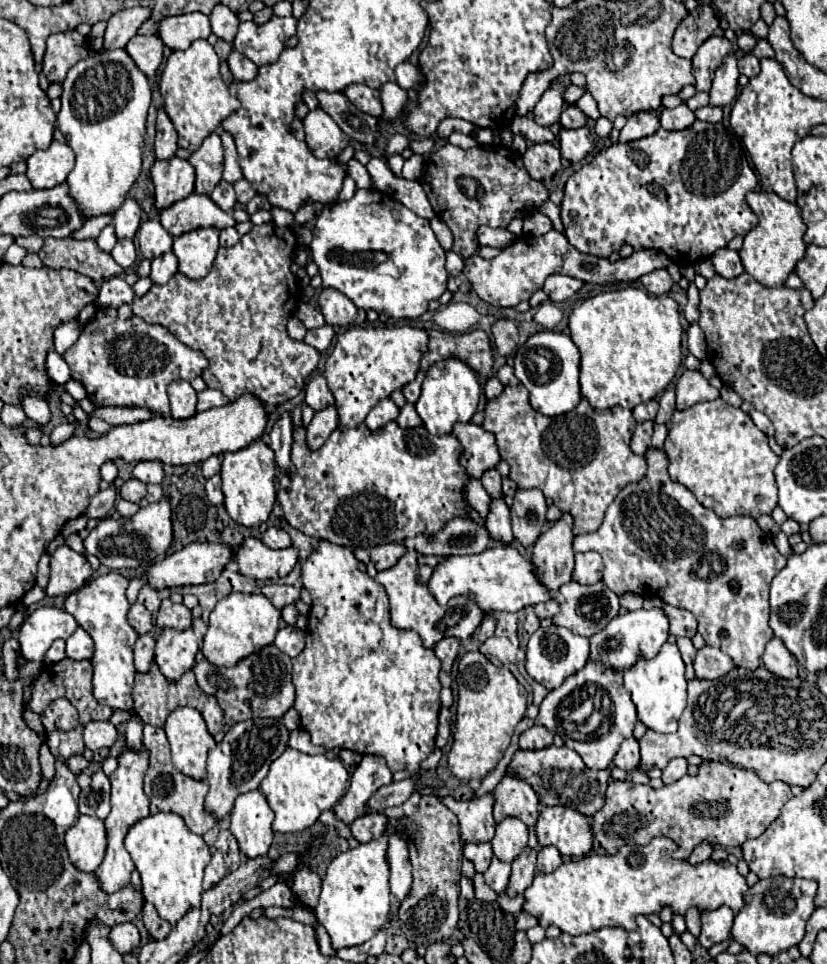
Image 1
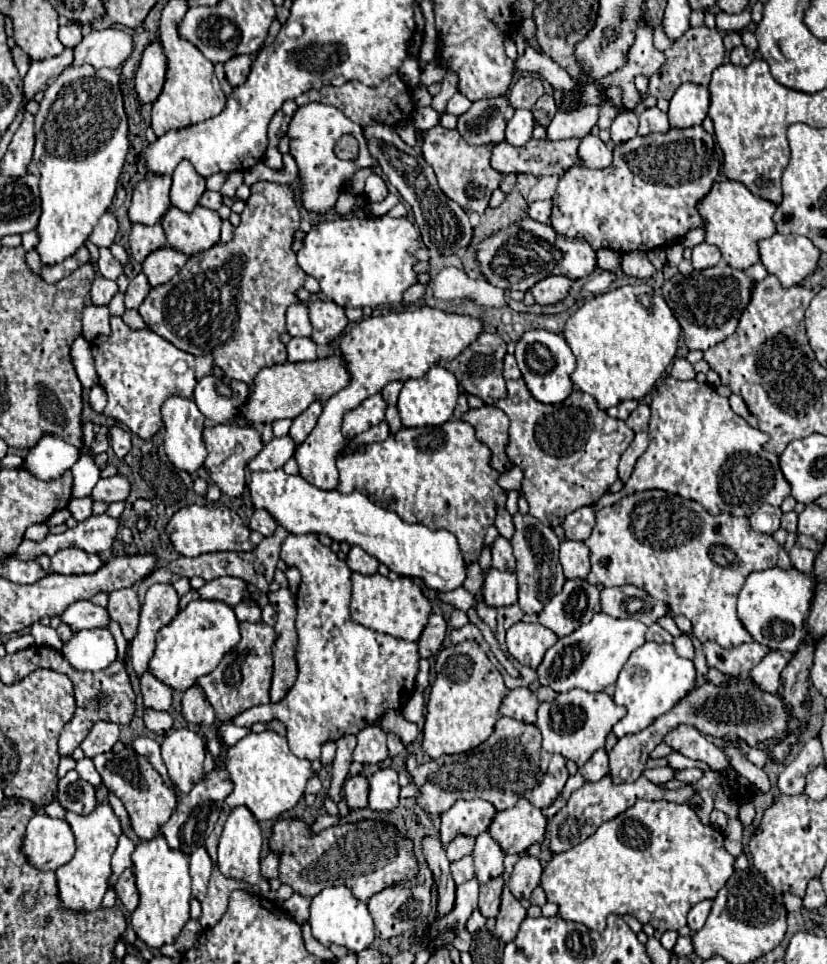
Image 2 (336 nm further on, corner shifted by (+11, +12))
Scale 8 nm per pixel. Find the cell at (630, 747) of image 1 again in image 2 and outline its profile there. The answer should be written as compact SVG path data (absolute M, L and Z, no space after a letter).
M604 748L596 750L594 756L580 768L580 772L584 774L584 778L588 782L594 782L594 780L600 780L602 776L606 776L610 772L610 766L608 766L608 752Z

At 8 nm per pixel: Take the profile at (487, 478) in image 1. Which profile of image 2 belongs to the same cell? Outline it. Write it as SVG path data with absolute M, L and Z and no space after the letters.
M496 508L496 522L494 526L498 528L498 532L502 536L506 536L510 540L510 536L514 534L514 524L512 524L512 516L508 514L506 508Z

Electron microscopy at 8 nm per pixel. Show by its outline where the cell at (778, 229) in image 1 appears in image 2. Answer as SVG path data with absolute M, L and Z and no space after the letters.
M734 180L714 182L714 188L706 200L698 204L698 210L706 220L706 242L718 246L726 264L738 270L748 270L752 264L760 262L758 242L776 234L776 224L772 220L776 204L754 196L744 184L738 184Z

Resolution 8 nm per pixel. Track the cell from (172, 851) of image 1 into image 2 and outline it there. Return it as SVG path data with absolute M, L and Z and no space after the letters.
M162 834L152 840L140 840L132 852L132 872L140 892L140 904L132 912L132 928L150 948L162 948L174 942L184 924L190 920L190 868L188 854L172 850Z

